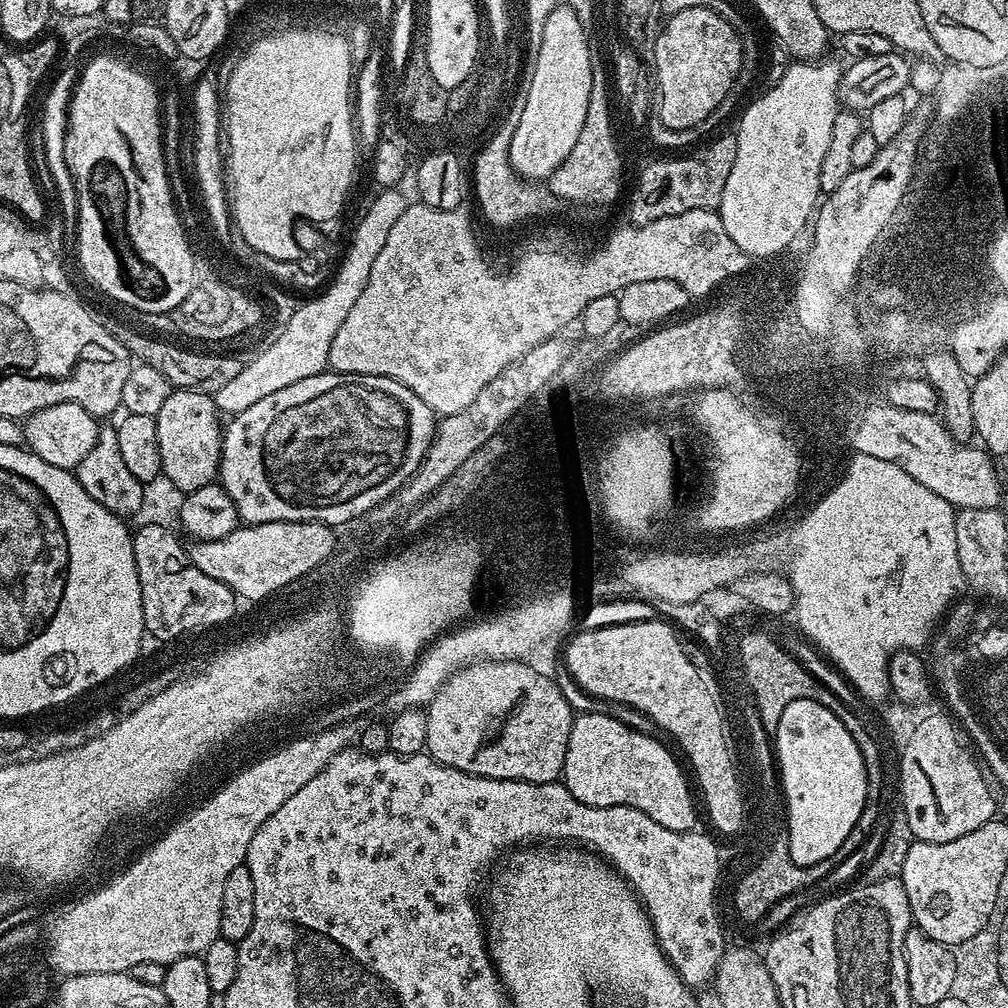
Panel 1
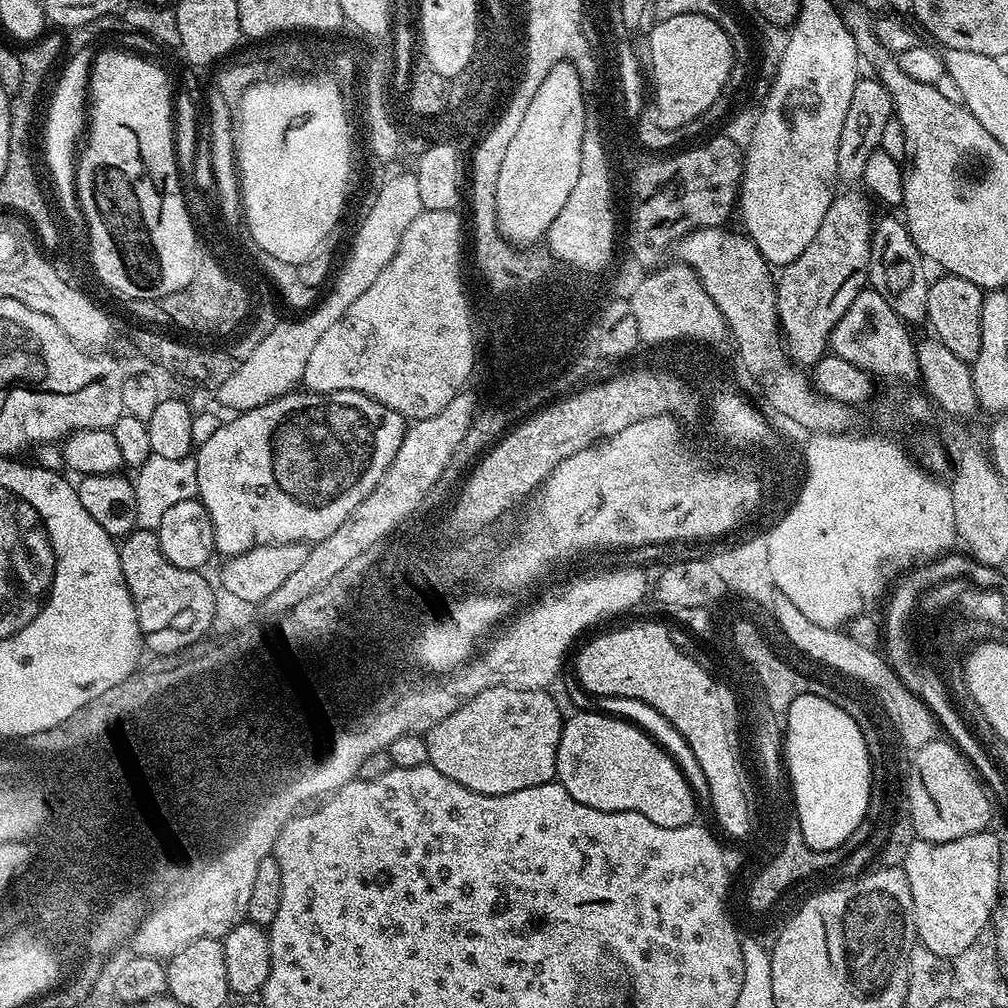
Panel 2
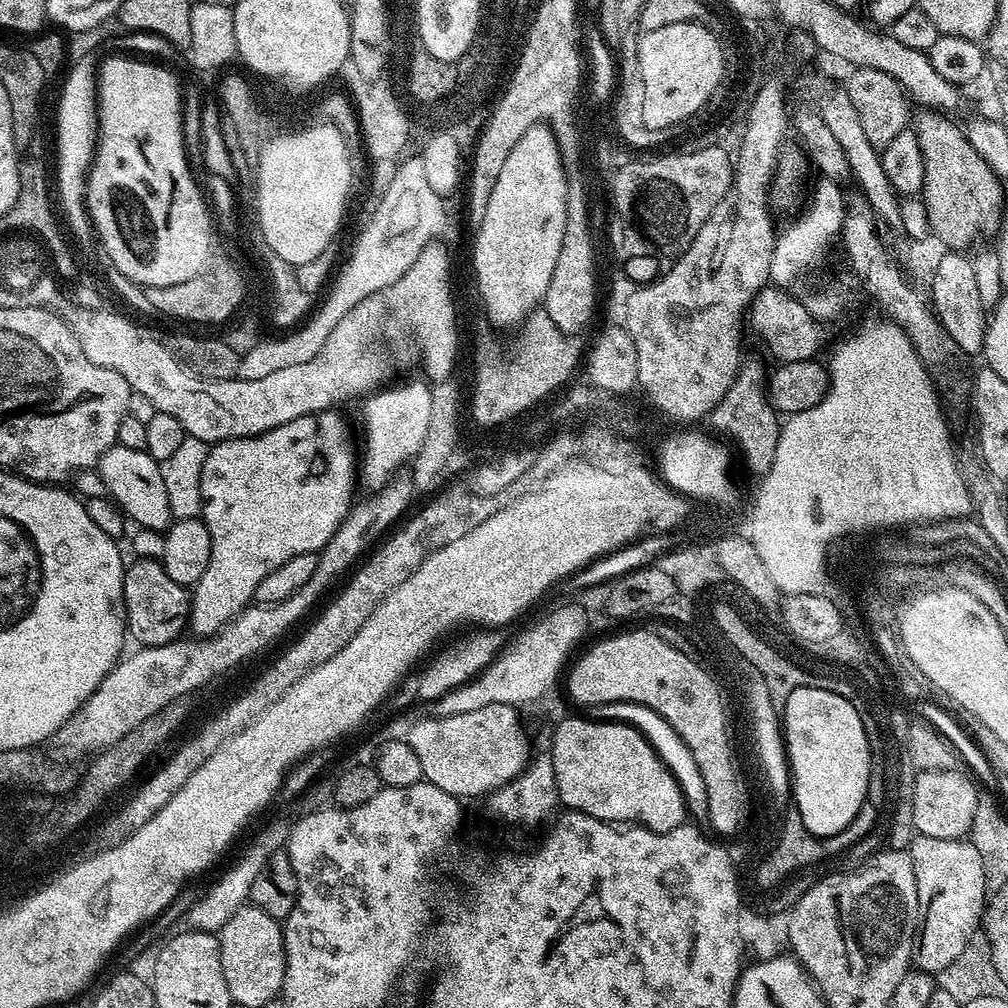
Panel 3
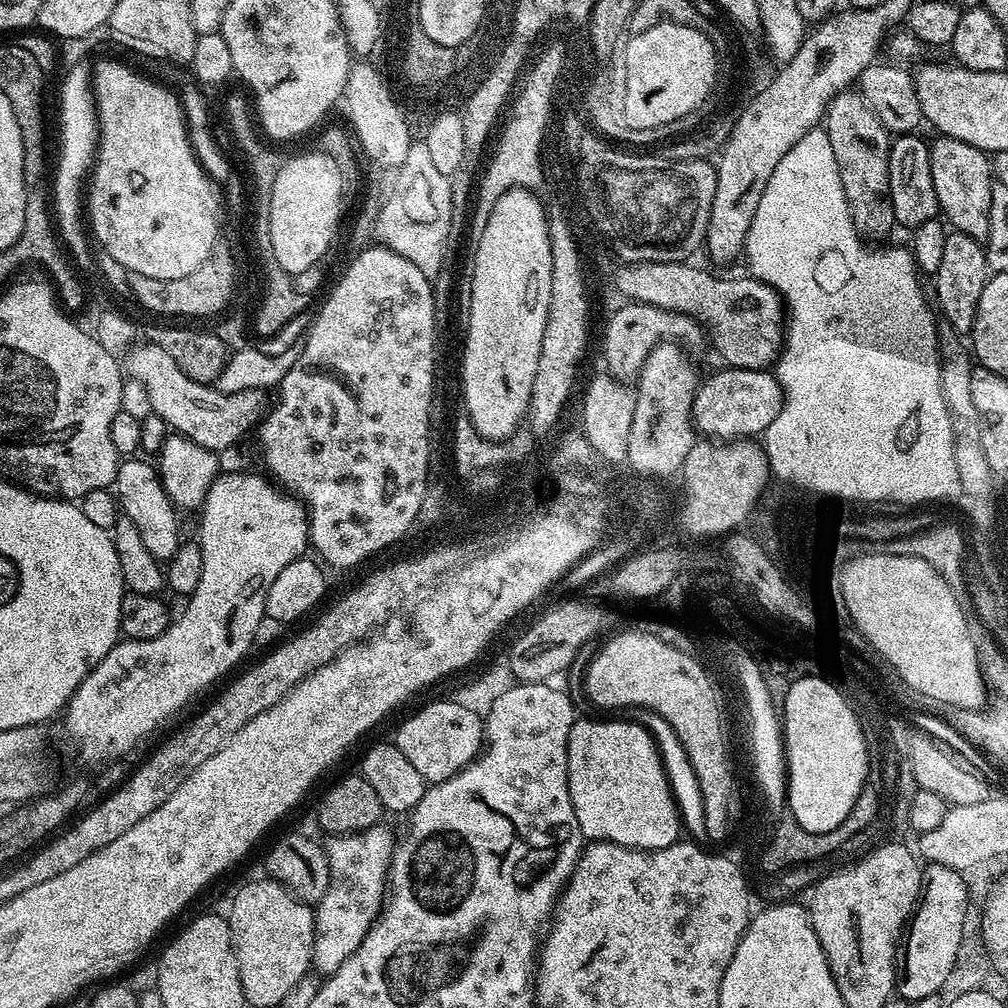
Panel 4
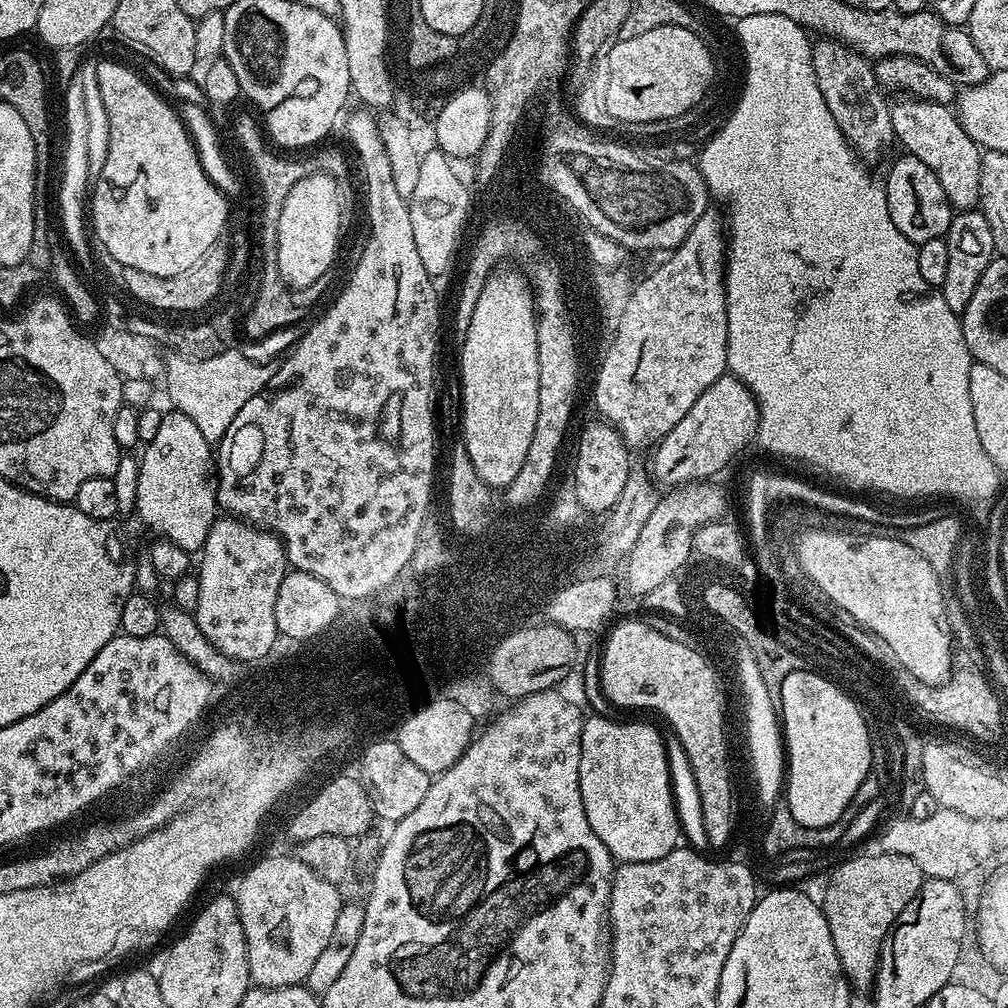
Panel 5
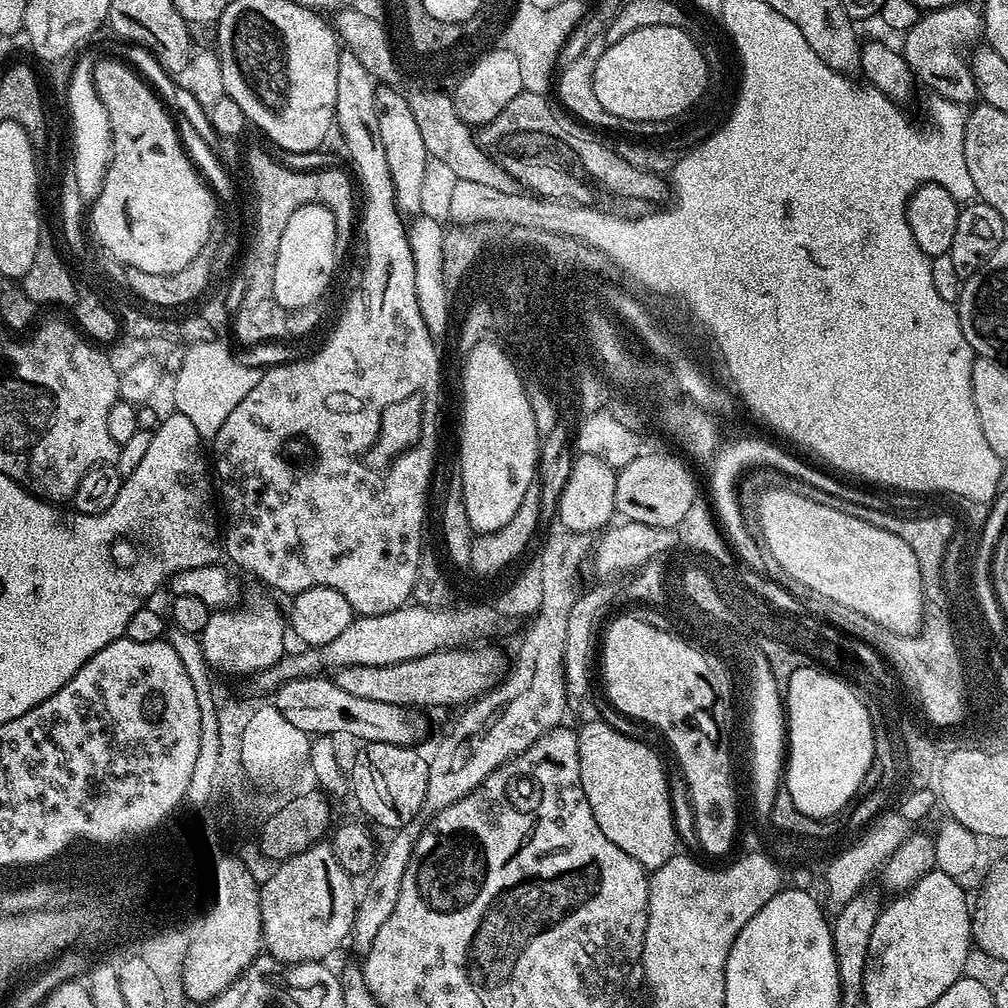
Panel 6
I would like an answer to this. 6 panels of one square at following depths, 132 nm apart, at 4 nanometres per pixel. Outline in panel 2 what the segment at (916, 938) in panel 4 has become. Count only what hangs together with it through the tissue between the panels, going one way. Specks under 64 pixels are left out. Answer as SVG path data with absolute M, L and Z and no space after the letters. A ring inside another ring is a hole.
M975 832L966 838L958 838L950 842L941 844L932 844L929 840L917 839L914 844L910 845L909 852L906 854L903 864L904 873L910 882L910 898L914 898L914 922L916 923L916 938L919 943L926 946L926 950L934 950L943 953L961 953L961 949L973 942L974 938L981 934L985 917L988 916L988 910L992 907L992 899L996 889L996 842L991 836L986 836L983 832Z

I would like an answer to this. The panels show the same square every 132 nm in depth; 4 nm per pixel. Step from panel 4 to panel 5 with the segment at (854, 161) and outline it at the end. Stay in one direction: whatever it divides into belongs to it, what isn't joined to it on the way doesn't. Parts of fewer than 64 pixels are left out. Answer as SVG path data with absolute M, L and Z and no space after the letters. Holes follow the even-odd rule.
M820 38L812 45L812 65L822 90L822 98L838 126L842 130L848 147L856 153L865 165L872 163L883 154L884 148L894 144L894 126L889 101L884 101L885 89L876 81L875 67L869 57L862 56L838 40Z

